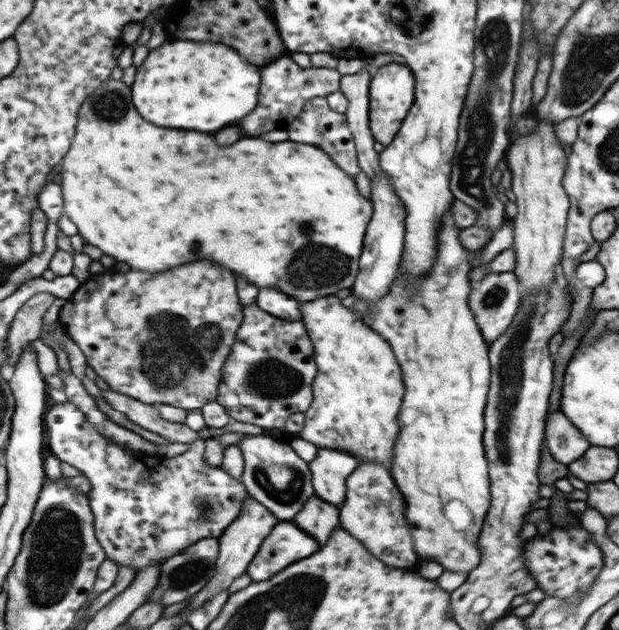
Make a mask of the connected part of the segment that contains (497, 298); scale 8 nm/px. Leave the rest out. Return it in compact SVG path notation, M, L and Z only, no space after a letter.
M500 272L488 274L483 280L473 285L470 294L470 306L474 311L475 318L478 320L478 326L481 328L483 338L487 342L495 342L501 337L511 322L518 314L518 307L521 305L522 289L521 284L514 272Z

